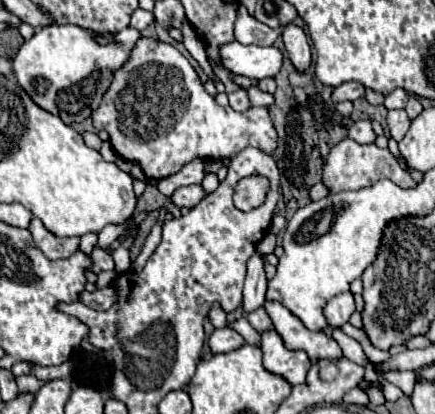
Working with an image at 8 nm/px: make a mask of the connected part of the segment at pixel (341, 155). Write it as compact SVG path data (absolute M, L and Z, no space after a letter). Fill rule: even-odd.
M343 138L325 156L323 184L329 188L329 194L337 194L341 190L359 190L359 188L375 184L381 178L391 178L401 188L415 188L417 186L413 182L413 178L401 170L401 166L391 156L391 152L387 148L379 148L375 144L359 144L351 138Z

